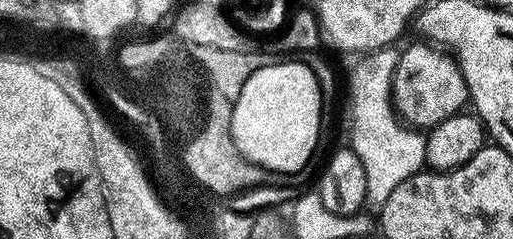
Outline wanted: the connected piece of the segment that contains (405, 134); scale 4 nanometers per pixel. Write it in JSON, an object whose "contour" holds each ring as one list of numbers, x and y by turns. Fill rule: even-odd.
{"contour":[[397,48,379,49,363,56,350,77,350,101,354,104,350,109,350,121,354,124,350,137,360,163,364,163,364,175,368,175,366,203,374,211,382,210,400,183,408,183,408,179,427,168,426,137,403,123,394,107,394,76,399,56]]}

